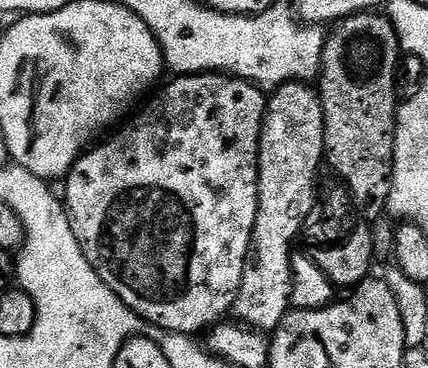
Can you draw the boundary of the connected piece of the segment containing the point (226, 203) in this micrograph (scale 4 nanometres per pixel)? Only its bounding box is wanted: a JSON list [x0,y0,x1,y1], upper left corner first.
[64,73,268,335]

